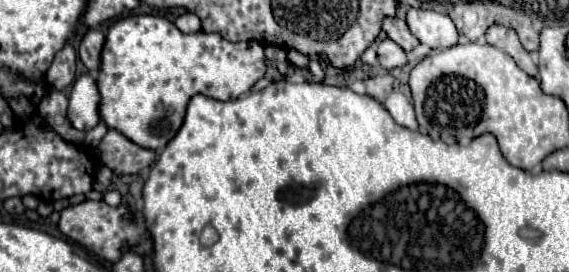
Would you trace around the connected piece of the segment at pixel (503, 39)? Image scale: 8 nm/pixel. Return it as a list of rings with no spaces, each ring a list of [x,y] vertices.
[[[494,24],[494,26],[490,26],[490,28],[486,30],[484,40],[486,40],[488,44],[492,44],[492,46],[504,50],[504,52],[508,52],[508,54],[514,58],[514,62],[516,62],[526,74],[536,76],[536,72],[538,72],[538,70],[536,70],[536,64],[532,62],[530,54],[522,48],[522,44],[520,44],[520,40],[518,40],[518,36],[516,36],[516,32],[514,32],[512,28]]]

